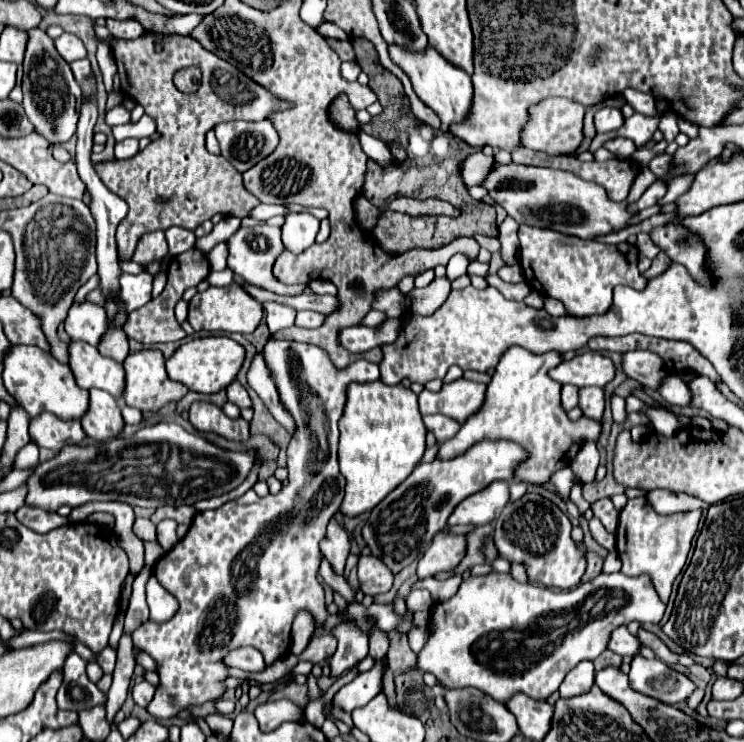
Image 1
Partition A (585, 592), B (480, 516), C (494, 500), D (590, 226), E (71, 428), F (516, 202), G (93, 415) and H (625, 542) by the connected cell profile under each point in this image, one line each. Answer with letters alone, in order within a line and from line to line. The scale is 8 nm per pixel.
A
B C
D F
E
G
H

